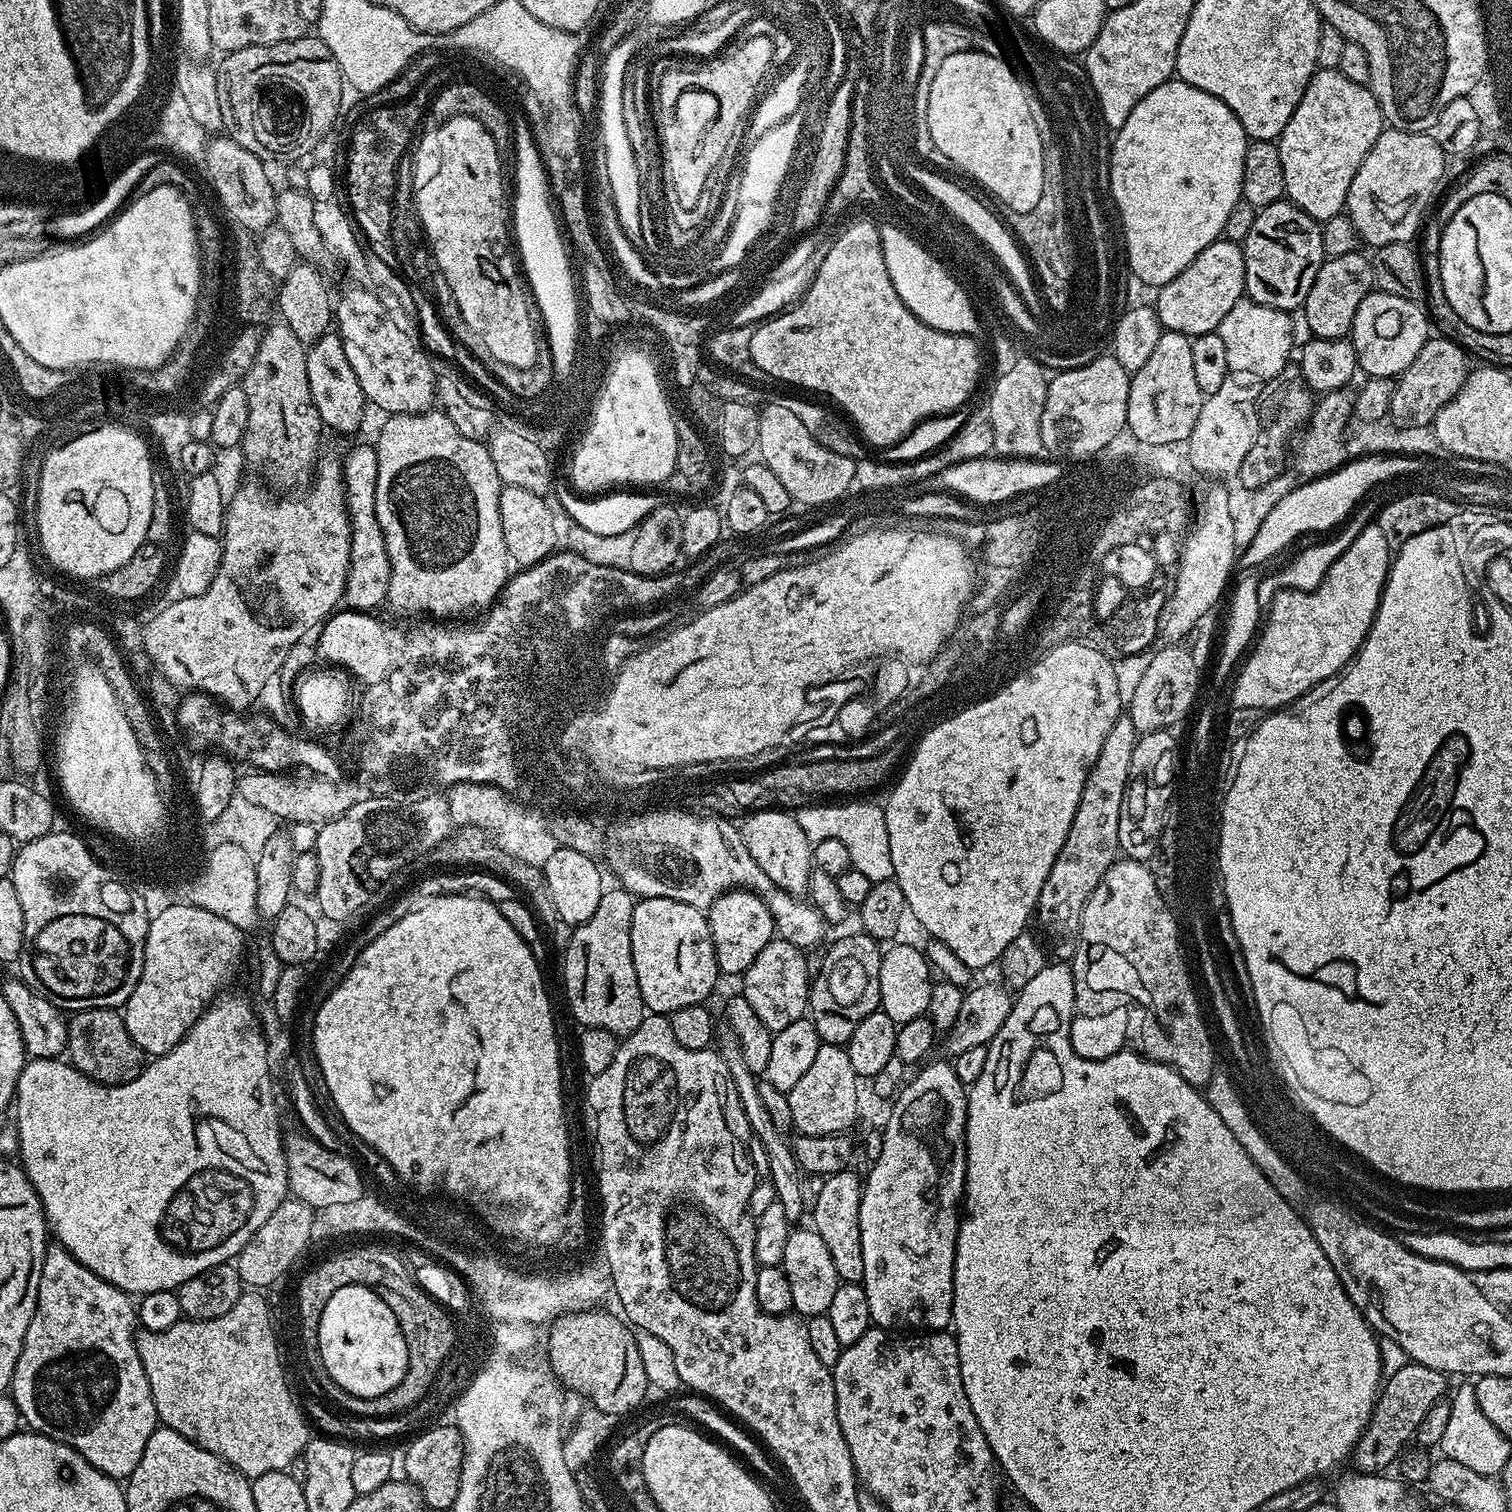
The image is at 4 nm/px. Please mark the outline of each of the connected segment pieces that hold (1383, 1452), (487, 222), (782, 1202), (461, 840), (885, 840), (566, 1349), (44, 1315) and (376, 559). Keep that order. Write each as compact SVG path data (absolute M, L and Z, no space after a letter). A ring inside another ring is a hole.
M1411 1362L1404 1364L1402 1370L1391 1373L1383 1381L1376 1397L1376 1407L1372 1409L1368 1425L1364 1427L1360 1441L1356 1443L1354 1461L1360 1467L1357 1469L1364 1474L1376 1474L1384 1470L1380 1468L1388 1468L1391 1464L1393 1467L1405 1449L1413 1443L1422 1418L1426 1417L1432 1406L1445 1399L1449 1391L1448 1383L1450 1380L1445 1373Z
M452 116L449 120L443 121L439 127L440 129L436 132L436 173L421 188L419 185L415 189L414 203L417 206L417 213L424 215L422 224L426 226L427 233L432 235L434 250L440 255L440 265L448 272L450 291L456 291L454 298L458 302L458 310L462 314L466 326L470 326L470 330L474 330L474 334L478 338L482 338L482 346L486 346L486 350L490 350L490 354L494 354L494 358L498 358L498 362L506 362L506 366L514 366L515 368L529 368L530 366L534 366L534 362L538 358L538 342L541 337L538 335L537 325L536 328L532 325L534 312L530 307L530 300L526 295L526 288L522 283L522 276L518 271L517 261L514 259L513 253L512 256L508 253L508 244L510 248L510 212L506 204L504 208L505 169L500 163L500 155L494 146L494 138L490 138L490 134L486 130L486 126L482 126L482 122L474 122L474 118L466 118L465 116Z
M726 1026L721 1027L719 1031L717 1031L715 1043L718 1045L721 1058L726 1062L726 1066L730 1070L730 1078L734 1078L734 1086L738 1090L738 1098L742 1102L742 1110L748 1119L751 1135L758 1138L762 1142L762 1145L765 1146L769 1162L767 1175L770 1177L770 1183L776 1188L776 1199L779 1207L786 1210L789 1220L793 1222L799 1221L799 1216L804 1212L806 1184L802 1179L800 1164L792 1153L792 1145L787 1139L784 1141L783 1138L780 1137L783 1136L781 1129L774 1126L774 1118L770 1118L770 1113L767 1112L766 1106L762 1102L757 1073L752 1072L750 1066L746 1066L746 1058L742 1058L742 1050L736 1044L735 1034Z
M472 825L459 827L452 836L440 845L437 855L439 855L438 862L442 865L440 866L442 868L454 870L479 870L478 868L486 868L496 874L504 874L506 879L516 883L520 889L530 896L530 898L528 897L529 903L536 913L539 923L546 931L547 937L549 934L553 944L557 947L557 951L563 952L568 948L572 937L573 925L568 924L558 914L558 910L553 904L553 899L550 898L549 886L546 884L544 871L539 865L526 863L514 858L509 852L496 844L495 837Z
M852 798L847 802L821 802L809 804L807 808L795 809L794 815L802 834L812 845L823 842L825 838L838 838L838 842L850 850L852 867L862 870L866 878L873 882L890 880L894 877L894 862L890 859L890 834L886 830L883 807L871 804L868 798Z
M600 1311L569 1312L551 1325L552 1333L548 1336L550 1368L565 1389L581 1392L591 1407L624 1418L650 1392L646 1366L642 1366L633 1329L619 1315Z
M59 1246L49 1247L42 1262L36 1313L26 1330L22 1354L18 1354L18 1366L14 1366L14 1378L10 1389L12 1401L16 1403L16 1409L19 1410L23 1423L31 1431L40 1432L46 1438L54 1438L58 1442L70 1446L75 1452L82 1454L82 1458L86 1458L86 1462L90 1462L90 1466L102 1470L102 1474L106 1474L111 1480L117 1482L127 1481L128 1476L134 1474L134 1466L138 1466L138 1462L142 1462L142 1450L146 1450L146 1442L150 1442L150 1434L154 1434L154 1430L158 1427L150 1382L146 1370L142 1366L142 1358L136 1349L136 1336L134 1331L132 1332L132 1327L135 1329L137 1324L138 1308L129 1293L98 1278L98 1274L86 1270L86 1266L82 1266L82 1262L73 1258L66 1249Z
M371 443L360 444L348 457L343 457L345 494L348 498L348 517L352 527L350 542L350 566L345 584L343 603L352 610L376 610L388 599L390 582L390 558L384 545L382 526L378 526L376 513L376 479L378 478L378 454Z

